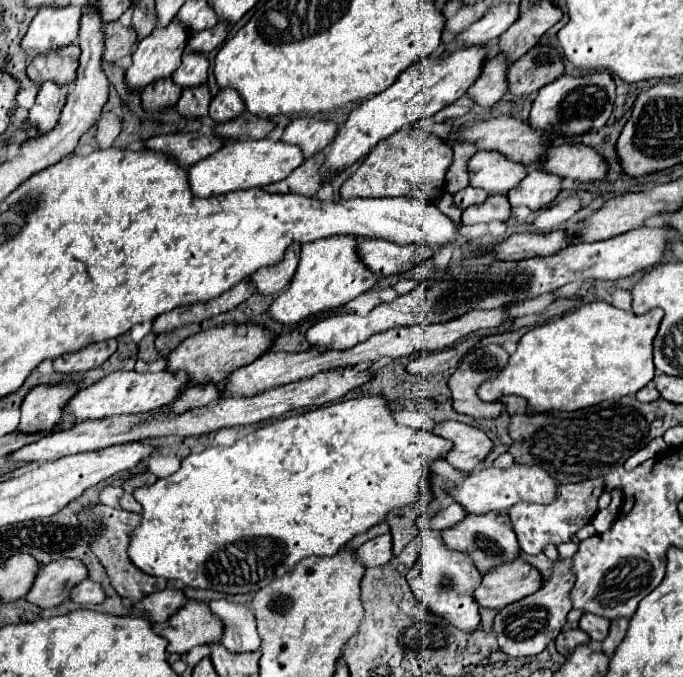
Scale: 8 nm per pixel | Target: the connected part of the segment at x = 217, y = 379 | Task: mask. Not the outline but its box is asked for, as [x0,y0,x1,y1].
[165,325,271,387]

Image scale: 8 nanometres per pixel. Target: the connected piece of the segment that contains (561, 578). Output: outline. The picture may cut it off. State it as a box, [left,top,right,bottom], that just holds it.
[493,559,575,657]

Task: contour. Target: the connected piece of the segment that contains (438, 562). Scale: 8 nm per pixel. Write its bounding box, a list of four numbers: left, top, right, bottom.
[407,533,483,633]

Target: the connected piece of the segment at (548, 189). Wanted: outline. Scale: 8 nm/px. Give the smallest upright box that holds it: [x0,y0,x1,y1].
[507,171,561,211]

